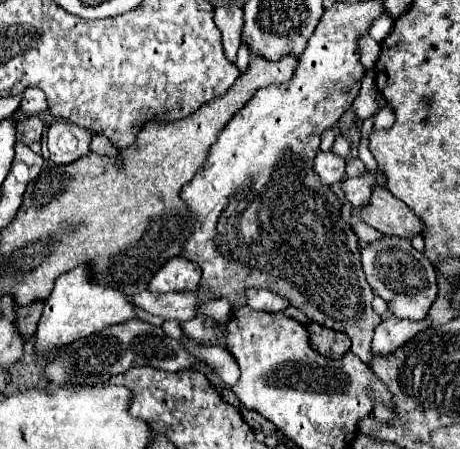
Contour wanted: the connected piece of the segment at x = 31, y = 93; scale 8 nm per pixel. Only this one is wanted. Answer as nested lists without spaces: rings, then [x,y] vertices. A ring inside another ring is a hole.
[[[26,88],[22,92],[22,106],[20,110],[26,114],[26,116],[36,116],[36,114],[42,114],[48,110],[48,102],[46,102],[46,94],[40,90],[40,88]]]

